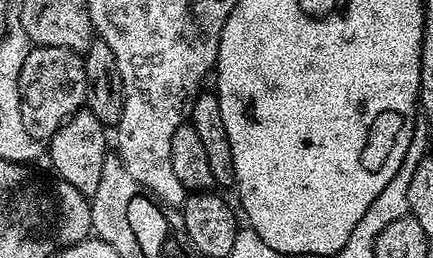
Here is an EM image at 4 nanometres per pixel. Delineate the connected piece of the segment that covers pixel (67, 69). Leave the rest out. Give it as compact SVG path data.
M33 46L20 74L22 125L26 125L26 133L30 133L30 137L41 141L51 139L69 117L85 106L87 98L86 69L81 52L61 47Z

